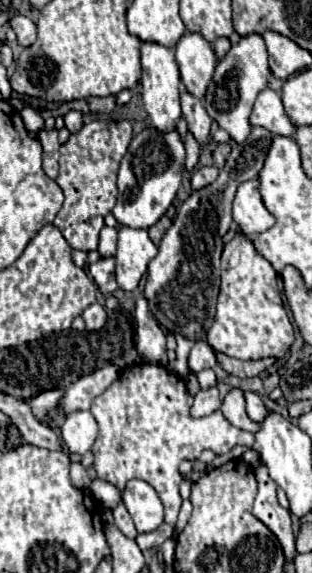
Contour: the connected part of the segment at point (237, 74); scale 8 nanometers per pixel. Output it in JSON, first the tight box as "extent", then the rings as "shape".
{"extent":[205,33,271,143],"shape":[[[259,33],[243,35],[237,45],[233,45],[223,59],[219,59],[211,85],[207,87],[205,95],[205,109],[211,119],[219,123],[225,131],[229,131],[231,139],[237,143],[243,143],[249,133],[249,115],[253,109],[253,103],[257,95],[267,87],[267,77],[271,75],[269,65],[267,65],[267,49],[263,43],[263,37]]]}

